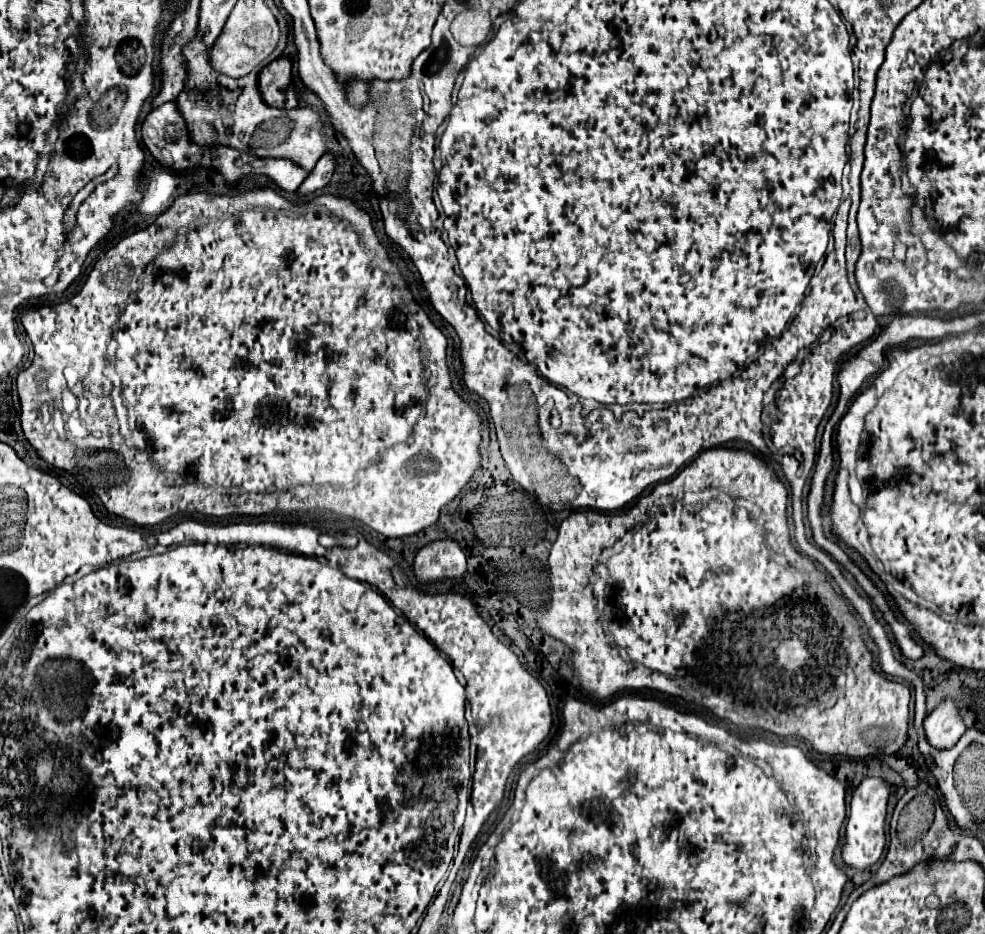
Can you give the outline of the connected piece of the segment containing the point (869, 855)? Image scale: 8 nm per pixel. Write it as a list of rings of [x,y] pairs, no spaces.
[[[865,778],[857,790],[853,792],[851,800],[851,814],[845,828],[845,844],[841,848],[841,860],[845,866],[855,870],[867,870],[873,866],[885,848],[885,814],[887,814],[887,800],[889,800],[889,786],[883,778]]]

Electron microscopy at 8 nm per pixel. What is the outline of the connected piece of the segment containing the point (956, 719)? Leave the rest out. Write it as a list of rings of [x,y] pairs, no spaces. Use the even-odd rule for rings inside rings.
[[[955,700],[941,702],[933,714],[929,714],[923,722],[925,738],[933,748],[953,748],[957,740],[965,732],[965,724],[957,712]]]

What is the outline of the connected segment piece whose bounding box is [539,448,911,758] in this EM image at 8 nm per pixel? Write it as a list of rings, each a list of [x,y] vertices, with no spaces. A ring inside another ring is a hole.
[[[713,448],[713,450],[701,452],[689,466],[685,466],[685,470],[681,470],[681,474],[677,478],[661,483],[663,483],[661,484],[661,492],[665,492],[667,497],[660,497],[661,504],[659,504],[657,502],[657,488],[655,488],[655,492],[651,496],[645,496],[639,500],[639,510],[643,510],[643,512],[639,512],[637,506],[627,510],[627,512],[621,512],[621,514],[577,510],[561,522],[559,536],[551,548],[551,554],[549,554],[551,586],[553,586],[551,602],[545,610],[545,614],[539,618],[539,628],[545,630],[549,636],[563,640],[573,650],[575,676],[579,678],[581,686],[599,698],[607,698],[607,696],[617,694],[621,690],[653,688],[653,690],[659,690],[659,692],[671,694],[671,696],[681,696],[685,700],[693,700],[697,704],[703,704],[705,708],[709,708],[719,718],[731,720],[733,724],[739,724],[739,726],[759,726],[759,728],[765,728],[769,732],[775,732],[777,736],[801,736],[801,738],[811,742],[815,752],[827,754],[827,756],[841,754],[847,758],[865,758],[869,754],[879,754],[879,752],[881,754],[895,754],[907,740],[909,696],[911,696],[909,688],[905,684],[899,684],[899,682],[889,682],[879,672],[875,672],[873,656],[861,656],[861,652],[869,652],[867,646],[863,644],[863,638],[861,638],[861,626],[853,618],[845,598],[835,592],[835,588],[823,578],[823,574],[815,568],[813,560],[809,560],[809,558],[807,558],[807,592],[805,592],[805,576],[793,564],[793,562],[797,562],[797,566],[803,566],[805,558],[801,554],[797,554],[789,542],[790,532],[787,528],[789,491],[777,480],[773,470],[769,470],[765,462],[757,460],[747,450]],[[643,514],[645,514],[645,518],[637,526],[637,516],[643,516]],[[633,528],[635,528],[633,540],[627,542],[623,546],[623,550],[619,554],[611,556],[607,562],[611,604],[608,604],[608,597],[606,604],[608,583],[605,578],[594,572],[595,567],[600,563],[601,552],[609,546],[613,547],[616,543],[613,543],[613,540],[621,540],[621,536],[625,536],[625,532],[629,533]],[[603,614],[605,614],[605,618],[611,620],[611,624],[606,624],[609,624],[609,636],[613,636],[613,639],[605,636],[603,622],[601,621]],[[761,654],[765,654],[763,666],[761,666]]]

